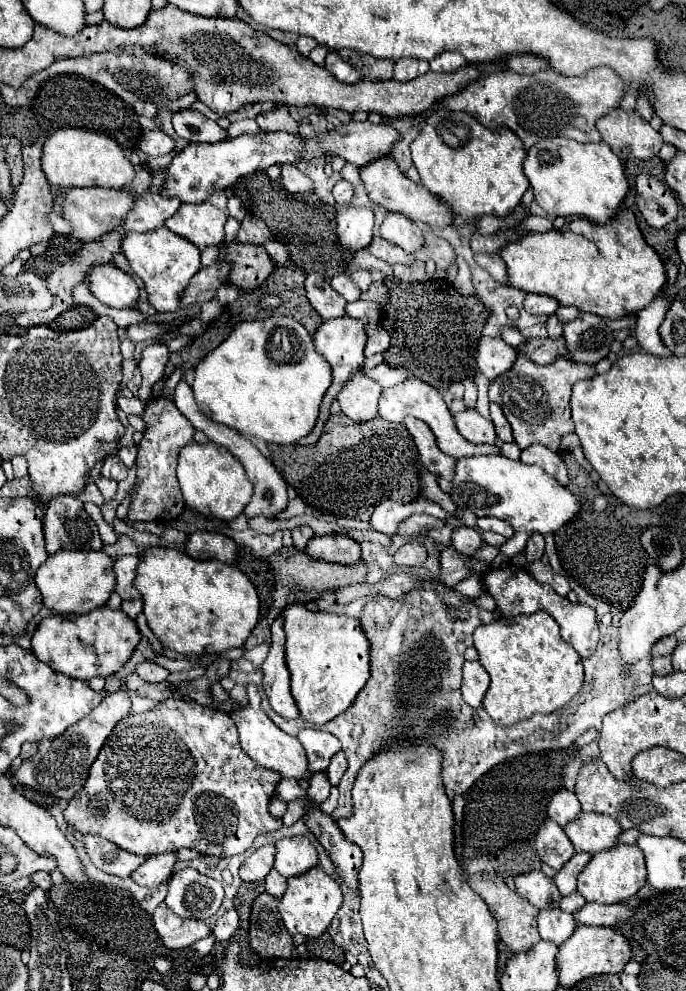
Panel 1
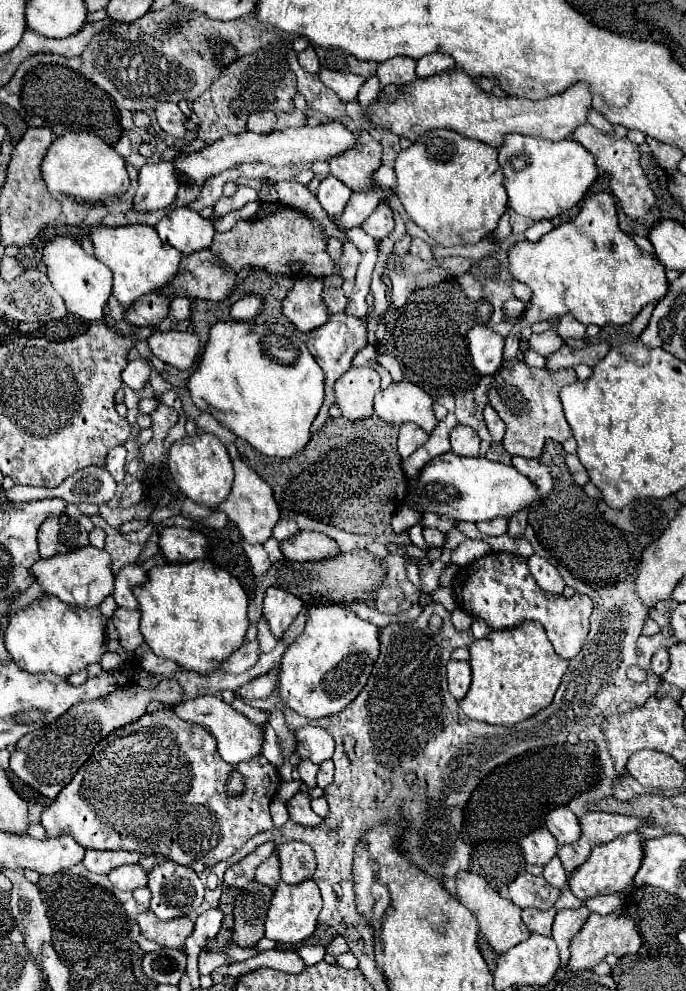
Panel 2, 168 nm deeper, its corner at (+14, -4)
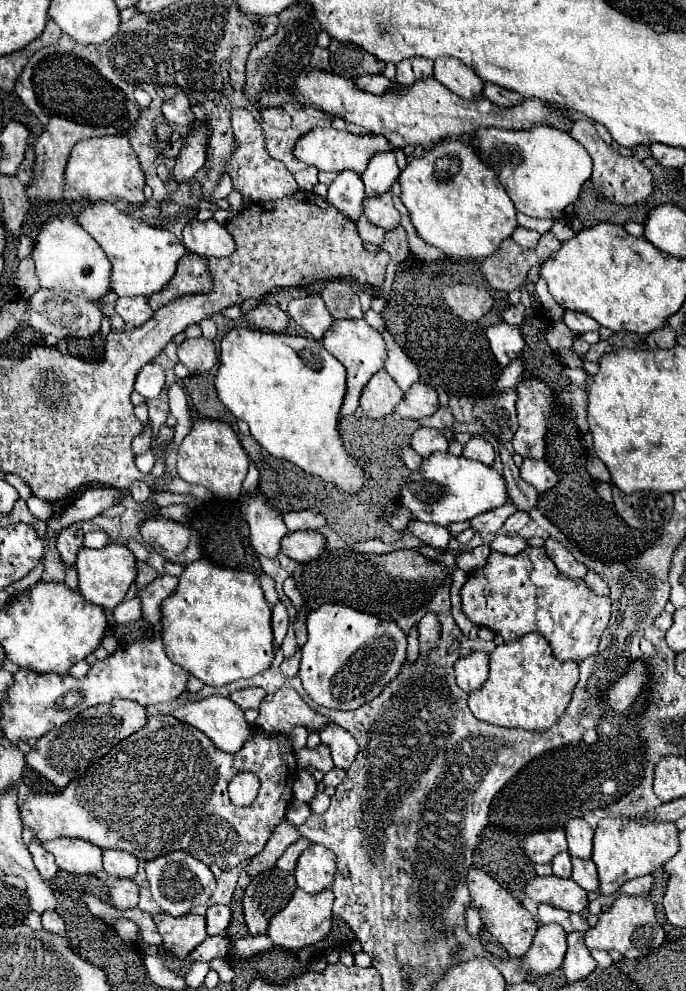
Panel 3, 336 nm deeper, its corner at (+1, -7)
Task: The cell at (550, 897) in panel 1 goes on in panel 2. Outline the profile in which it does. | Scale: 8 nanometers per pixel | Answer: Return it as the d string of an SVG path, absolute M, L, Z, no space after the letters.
M522 873L518 875L510 887L510 899L526 909L526 907L536 907L536 909L550 909L554 907L554 903L560 897L560 891L554 885L548 885L548 881L544 881L542 875L530 875L530 873Z

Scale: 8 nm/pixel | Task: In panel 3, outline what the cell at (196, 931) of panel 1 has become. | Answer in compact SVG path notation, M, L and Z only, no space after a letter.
M159 914L153 920L163 938L163 946L181 958L191 954L207 938L205 916L185 914L181 918L173 918L169 914Z

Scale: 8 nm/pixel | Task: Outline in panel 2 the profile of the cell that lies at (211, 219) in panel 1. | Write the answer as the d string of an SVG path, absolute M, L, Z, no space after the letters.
M188 207L172 209L156 225L160 239L182 255L190 255L202 249L208 249L214 239L214 225L210 219L200 217Z

